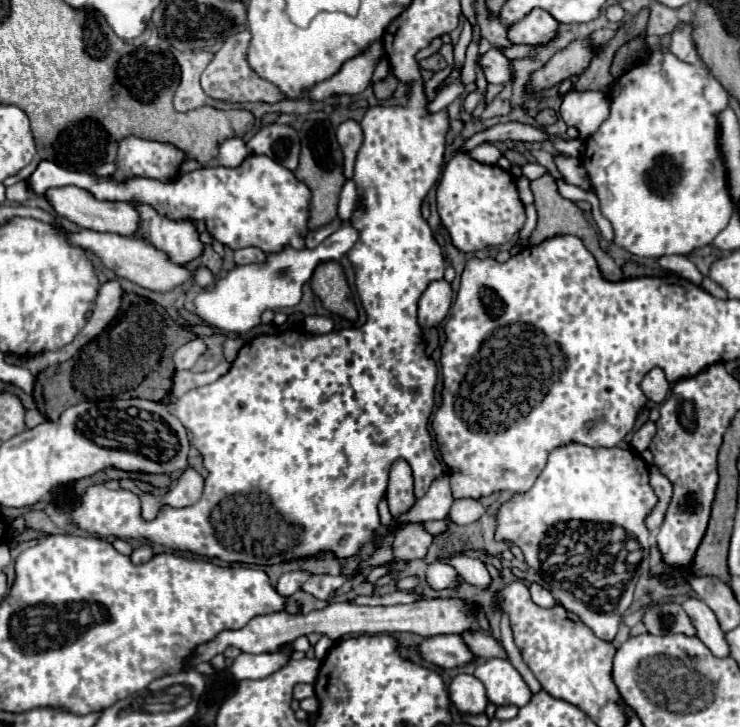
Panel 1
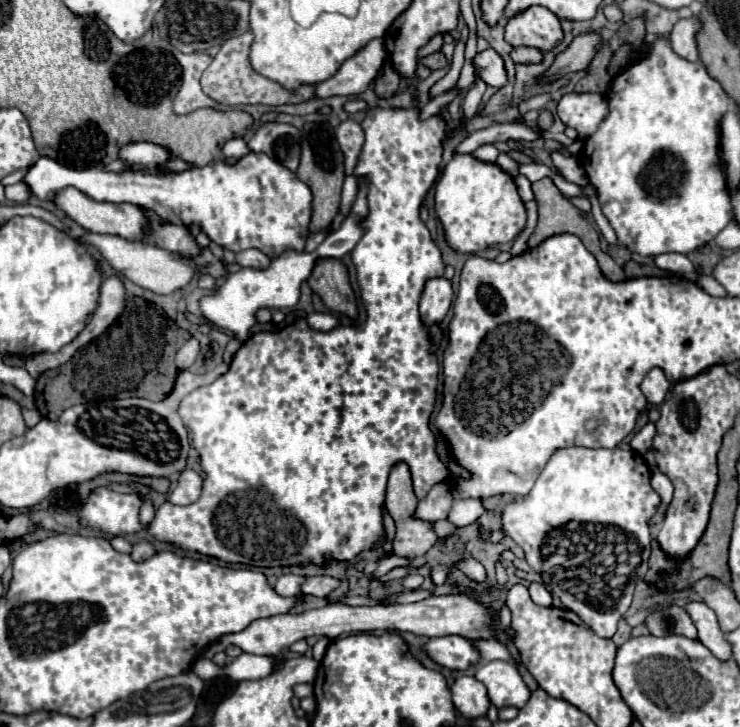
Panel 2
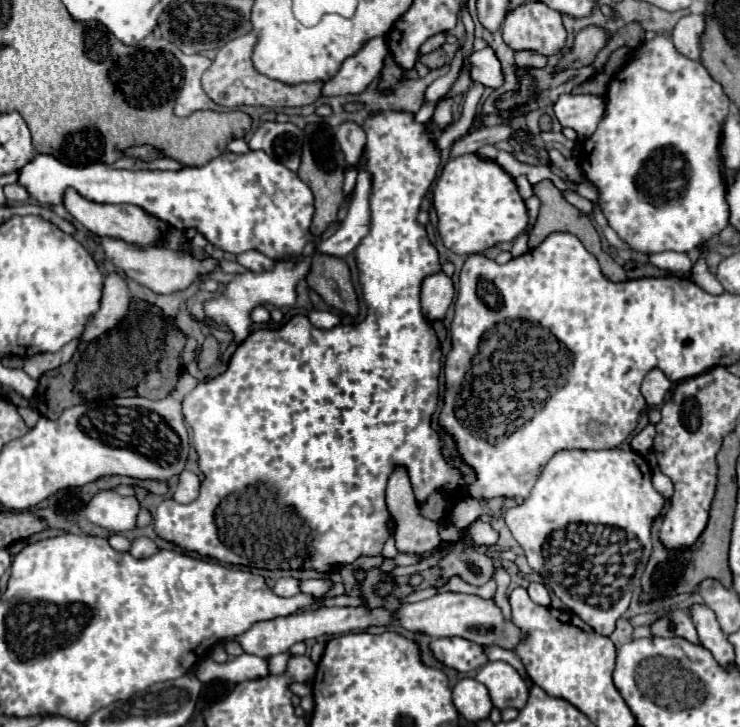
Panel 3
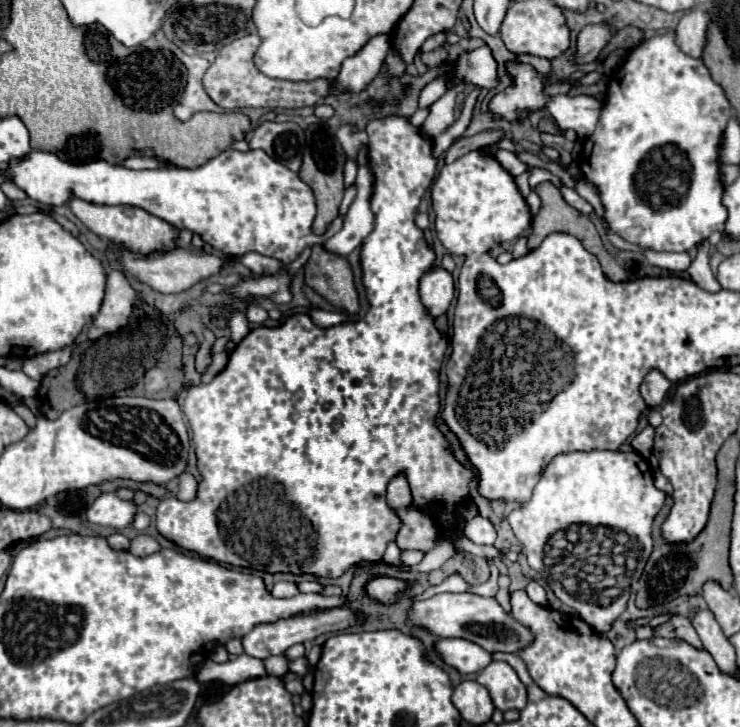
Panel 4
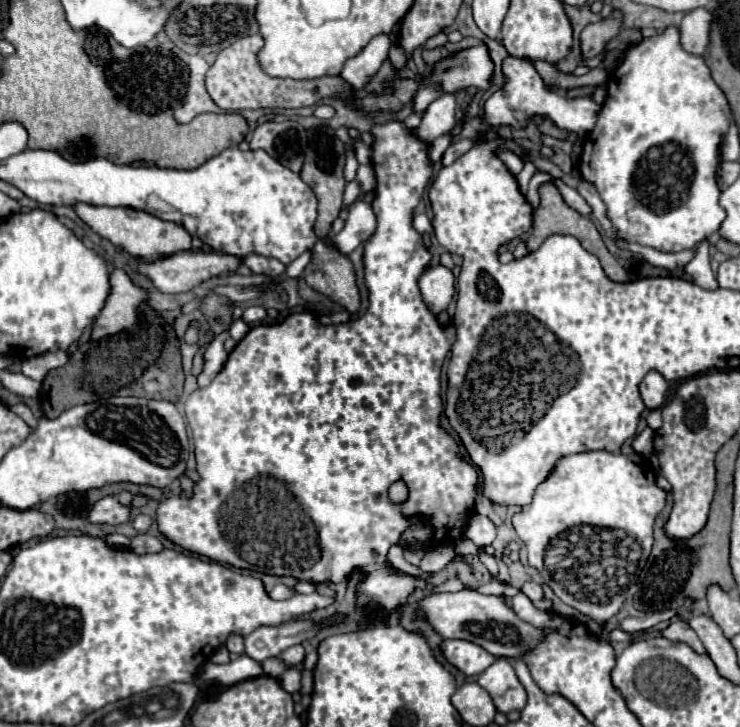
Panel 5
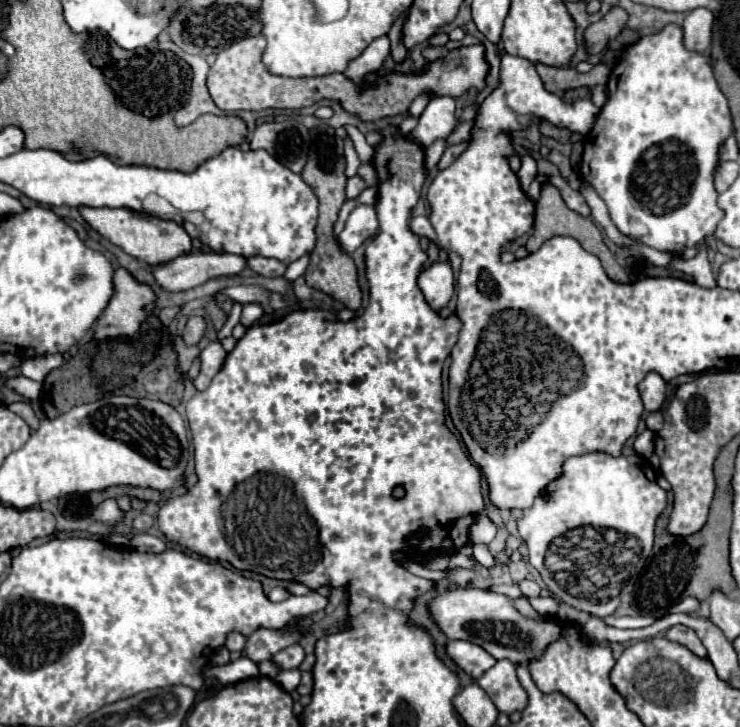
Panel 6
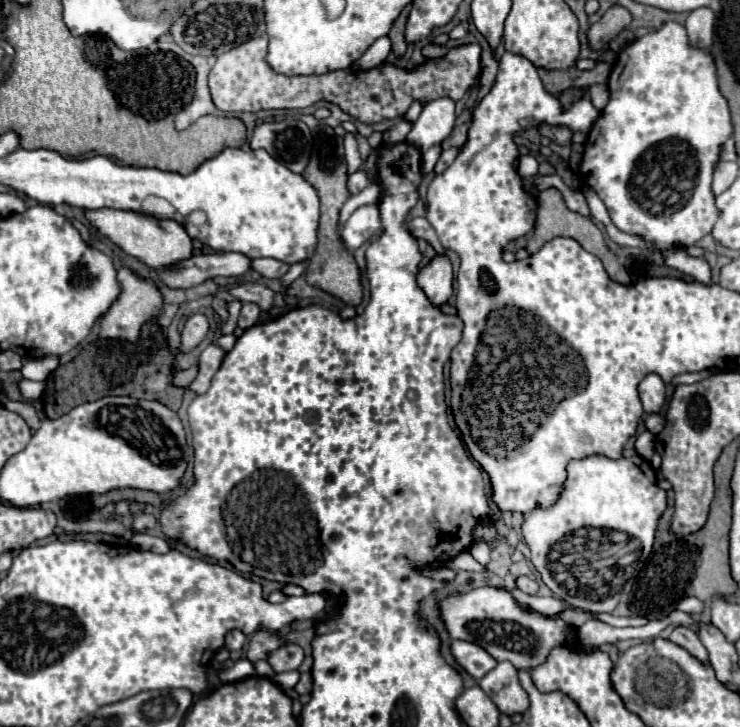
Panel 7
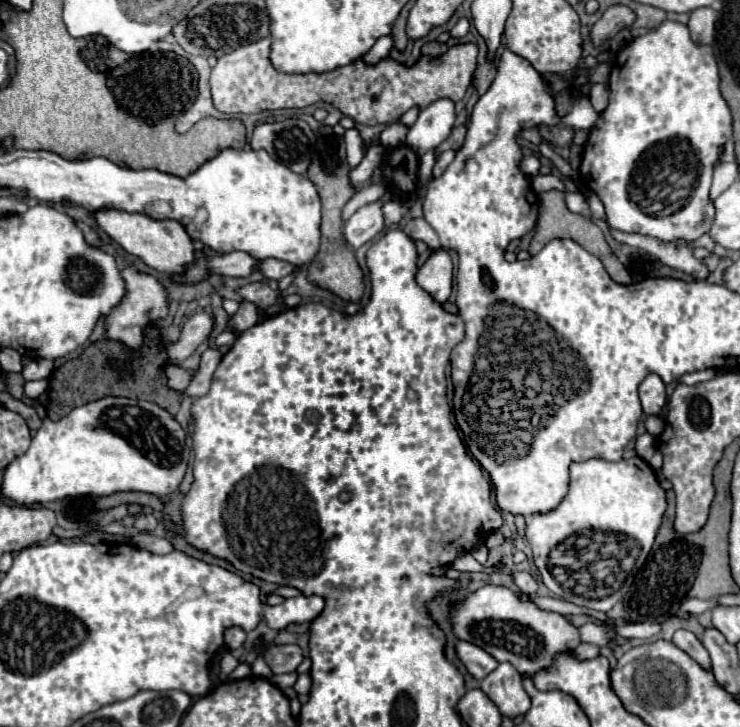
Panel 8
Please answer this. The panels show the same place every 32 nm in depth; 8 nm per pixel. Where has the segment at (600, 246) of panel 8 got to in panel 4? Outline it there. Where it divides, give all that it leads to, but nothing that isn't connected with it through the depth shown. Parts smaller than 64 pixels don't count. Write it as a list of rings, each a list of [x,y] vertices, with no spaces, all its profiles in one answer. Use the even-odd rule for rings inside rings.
[[[542,182],[542,184],[536,188],[536,192],[538,192],[540,200],[542,200],[542,208],[540,208],[538,214],[534,216],[532,234],[530,234],[530,240],[528,240],[528,250],[536,250],[536,248],[542,244],[542,238],[546,238],[546,236],[552,234],[552,232],[566,232],[566,234],[576,236],[576,238],[582,242],[582,246],[584,246],[590,254],[594,254],[594,256],[600,260],[604,274],[606,274],[612,282],[626,282],[626,280],[628,280],[626,270],[606,252],[606,248],[604,248],[604,244],[602,244],[602,240],[600,240],[600,236],[598,236],[598,232],[596,232],[596,228],[594,228],[594,224],[592,224],[590,218],[582,216],[576,208],[568,206],[568,204],[564,202],[560,190],[558,190],[552,182]]]

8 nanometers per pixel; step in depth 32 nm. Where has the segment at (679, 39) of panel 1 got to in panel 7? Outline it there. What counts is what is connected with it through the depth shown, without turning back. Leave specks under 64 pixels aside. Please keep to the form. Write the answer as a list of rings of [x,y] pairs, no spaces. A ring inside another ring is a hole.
[[[696,8],[694,12],[690,12],[684,24],[690,44],[696,48],[710,48],[714,42],[714,22],[716,14],[710,8]]]

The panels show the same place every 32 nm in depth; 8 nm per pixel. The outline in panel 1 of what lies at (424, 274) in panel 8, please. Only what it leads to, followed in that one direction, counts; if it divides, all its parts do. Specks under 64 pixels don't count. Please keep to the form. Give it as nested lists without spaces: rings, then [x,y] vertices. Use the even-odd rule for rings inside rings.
[[[434,280],[424,290],[420,302],[418,302],[418,322],[422,328],[438,326],[452,304],[452,288],[446,280]]]

